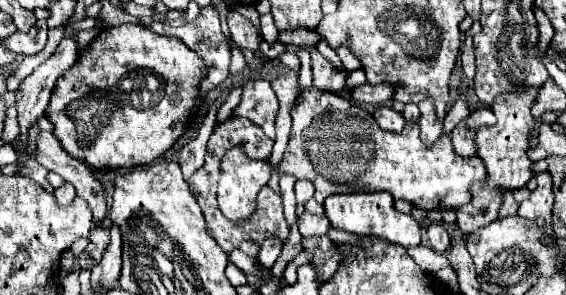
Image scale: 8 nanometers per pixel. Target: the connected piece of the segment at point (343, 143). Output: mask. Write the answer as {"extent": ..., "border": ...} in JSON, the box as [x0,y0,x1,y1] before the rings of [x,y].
{"extent":[280,87,486,211],"border":[[[308,87],[292,107],[292,131],[290,143],[286,147],[284,159],[280,163],[280,173],[292,173],[296,179],[308,179],[314,183],[314,199],[324,203],[326,197],[336,193],[374,193],[388,191],[394,199],[410,201],[414,207],[424,211],[448,211],[460,209],[468,203],[468,193],[472,183],[486,179],[486,167],[480,157],[458,157],[450,135],[442,135],[432,147],[426,147],[420,139],[420,127],[416,121],[408,121],[402,133],[390,133],[378,127],[376,119],[354,101],[342,95],[328,95],[328,91],[316,91]]]}

